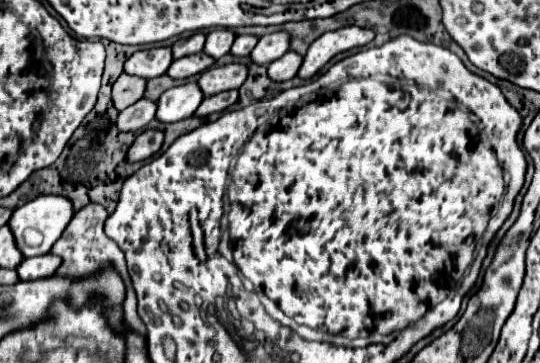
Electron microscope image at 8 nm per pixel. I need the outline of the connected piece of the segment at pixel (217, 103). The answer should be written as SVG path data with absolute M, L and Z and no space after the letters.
M232 89L232 91L228 91L228 93L218 93L218 95L206 97L206 99L200 103L200 107L196 109L194 117L208 117L208 115L212 115L212 113L220 113L220 111L224 111L226 107L234 105L236 99L238 99L238 91L236 91L236 89Z

